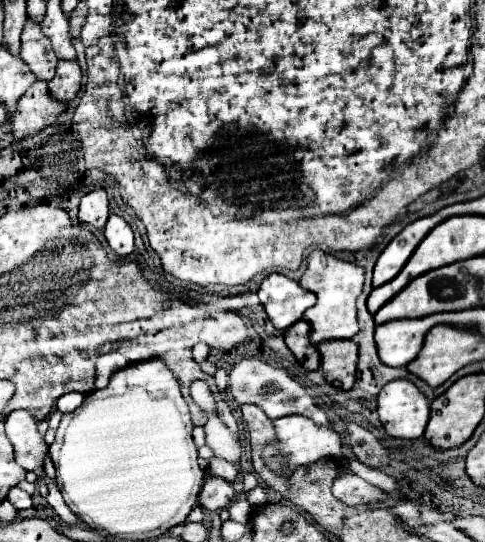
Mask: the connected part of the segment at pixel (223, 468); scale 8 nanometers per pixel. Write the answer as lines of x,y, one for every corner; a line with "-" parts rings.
212,457
208,461
208,469
210,469
210,475
218,475
222,479
228,479
228,481
234,481
236,479
236,469
230,461
226,459
220,459
220,457

